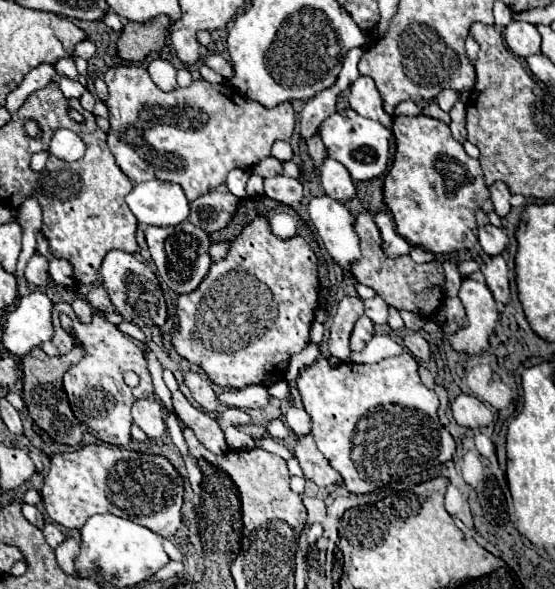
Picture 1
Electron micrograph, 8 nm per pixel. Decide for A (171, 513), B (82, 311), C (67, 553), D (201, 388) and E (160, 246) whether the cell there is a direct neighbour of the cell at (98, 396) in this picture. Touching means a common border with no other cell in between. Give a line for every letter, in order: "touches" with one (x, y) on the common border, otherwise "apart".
A: touches (114, 444)
B: touches (78, 317)
C: apart
D: apart
E: apart

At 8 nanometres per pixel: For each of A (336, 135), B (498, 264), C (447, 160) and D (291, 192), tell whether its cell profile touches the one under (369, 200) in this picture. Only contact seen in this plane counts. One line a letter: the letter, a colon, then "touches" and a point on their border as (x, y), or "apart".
A: touches (368, 179)
B: apart
C: touches (383, 196)
D: apart

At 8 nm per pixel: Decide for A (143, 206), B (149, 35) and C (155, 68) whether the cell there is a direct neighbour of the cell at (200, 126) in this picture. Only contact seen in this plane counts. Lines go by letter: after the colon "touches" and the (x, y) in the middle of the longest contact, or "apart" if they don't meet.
A: touches (168, 181)
B: touches (134, 63)
C: touches (155, 83)

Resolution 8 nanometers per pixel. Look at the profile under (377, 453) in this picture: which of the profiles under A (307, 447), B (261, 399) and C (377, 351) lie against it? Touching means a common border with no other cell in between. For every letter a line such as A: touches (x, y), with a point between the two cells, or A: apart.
A: touches (326, 458)
B: apart
C: touches (375, 361)

